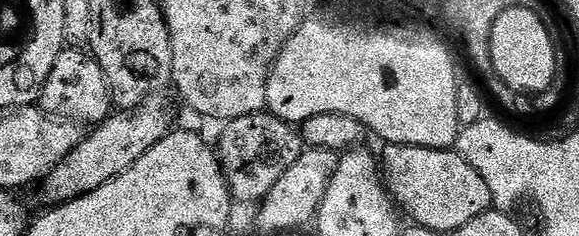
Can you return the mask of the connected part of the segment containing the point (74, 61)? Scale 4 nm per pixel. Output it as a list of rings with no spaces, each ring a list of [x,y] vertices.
[[[65,47],[58,59],[54,59],[54,71],[50,71],[46,87],[42,87],[38,105],[50,117],[58,117],[61,121],[79,121],[92,127],[108,120],[114,113],[112,92],[102,67],[91,52],[71,47]]]

